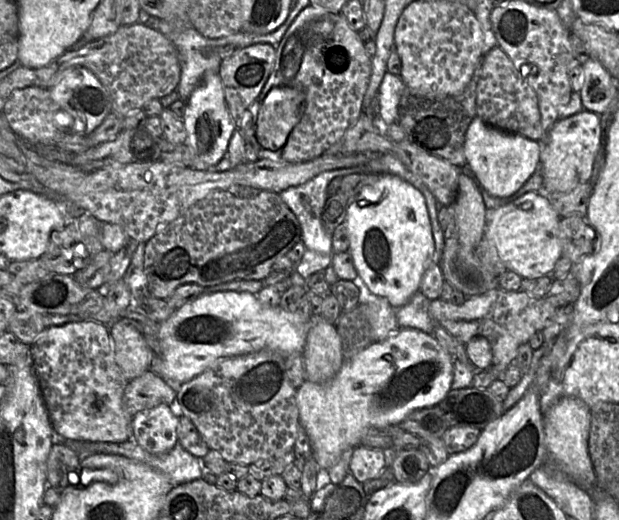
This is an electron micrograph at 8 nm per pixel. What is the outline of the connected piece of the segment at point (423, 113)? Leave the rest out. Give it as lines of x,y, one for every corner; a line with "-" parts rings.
478,65
465,89
458,95
443,99
419,96
405,85
398,105
398,124
405,132
406,140
427,154
466,168
465,137
472,120
477,116
476,90
481,65

